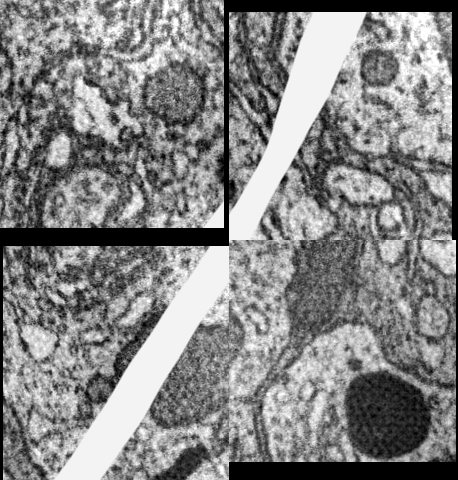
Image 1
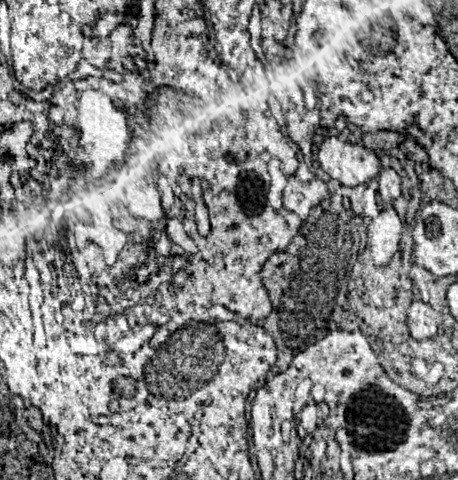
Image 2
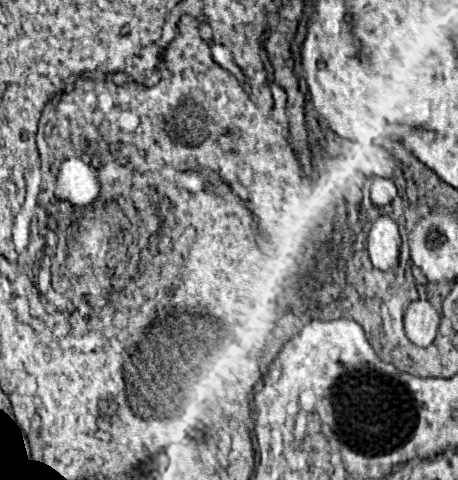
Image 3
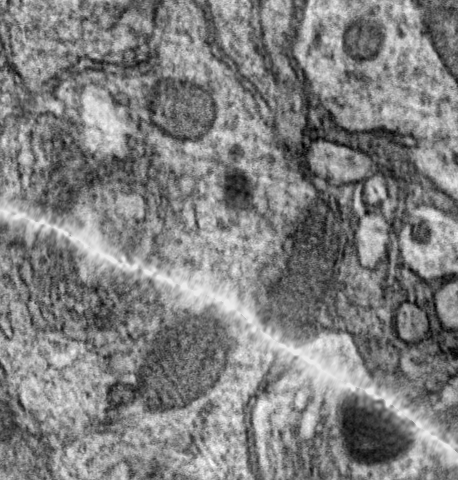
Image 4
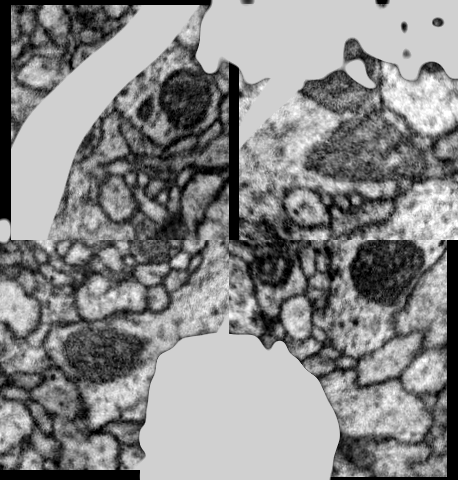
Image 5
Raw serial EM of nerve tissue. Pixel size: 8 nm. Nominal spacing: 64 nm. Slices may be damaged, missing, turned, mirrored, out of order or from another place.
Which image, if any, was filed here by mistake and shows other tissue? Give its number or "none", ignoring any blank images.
5

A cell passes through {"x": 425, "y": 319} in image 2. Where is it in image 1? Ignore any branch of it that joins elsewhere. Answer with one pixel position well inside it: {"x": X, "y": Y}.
{"x": 432, "y": 315}

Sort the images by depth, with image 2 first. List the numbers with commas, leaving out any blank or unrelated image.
2, 4, 1, 3

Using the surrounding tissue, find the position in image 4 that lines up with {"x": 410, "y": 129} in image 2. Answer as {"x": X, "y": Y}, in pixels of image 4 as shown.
{"x": 397, "y": 130}

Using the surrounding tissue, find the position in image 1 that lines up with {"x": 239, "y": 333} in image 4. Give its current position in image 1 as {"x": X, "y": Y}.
{"x": 247, "y": 326}

